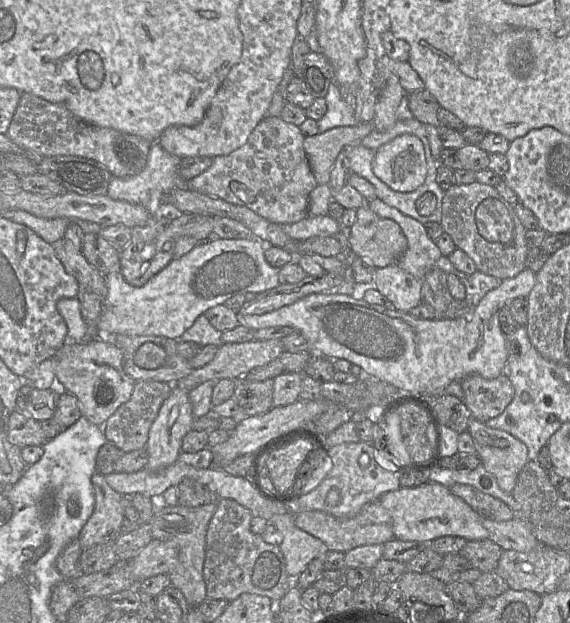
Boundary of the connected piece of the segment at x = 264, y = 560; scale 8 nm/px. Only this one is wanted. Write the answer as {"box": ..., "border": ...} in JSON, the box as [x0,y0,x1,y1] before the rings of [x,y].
{"box":[203,498,293,603],"border":[[[219,498],[206,534],[203,576],[208,599],[233,601],[243,593],[267,596],[275,603],[293,585],[279,546],[266,543],[250,529],[253,514],[232,499]]]}

